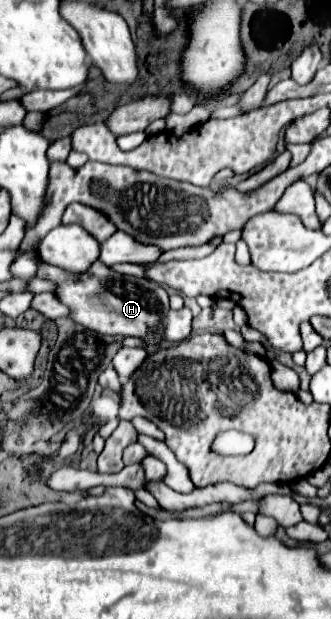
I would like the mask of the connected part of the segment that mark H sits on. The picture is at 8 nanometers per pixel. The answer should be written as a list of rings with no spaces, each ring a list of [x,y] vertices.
[[[37,260],[37,272],[35,272],[35,278],[43,278],[43,280],[51,280],[55,284],[55,296],[59,302],[63,302],[67,308],[69,308],[69,318],[75,322],[75,324],[81,324],[93,332],[99,332],[99,334],[121,334],[121,336],[137,336],[137,338],[145,338],[145,344],[159,344],[161,342],[161,336],[153,336],[149,332],[151,326],[157,326],[159,320],[163,318],[163,314],[167,314],[169,310],[169,296],[167,292],[155,284],[153,280],[147,280],[147,278],[135,278],[135,276],[125,276],[125,274],[119,274],[115,272],[113,268],[105,266],[103,262],[97,260],[95,266],[91,266],[87,272],[83,274],[71,274],[59,266],[51,266],[43,260]]]

